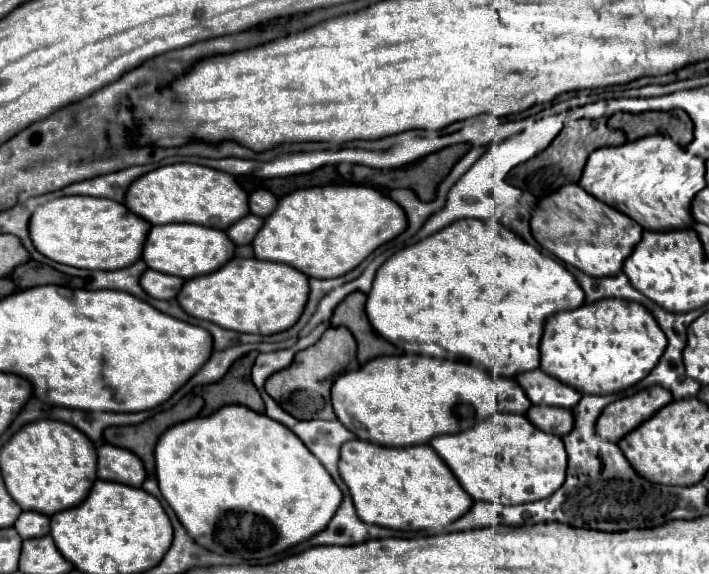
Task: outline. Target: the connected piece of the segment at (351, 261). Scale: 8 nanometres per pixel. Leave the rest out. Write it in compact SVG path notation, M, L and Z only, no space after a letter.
M364 185L310 187L310 189L296 189L278 201L278 207L264 219L262 229L252 241L252 249L256 259L286 263L302 271L306 277L332 279L332 277L342 277L354 267L358 267L376 247L392 241L404 229L406 229L406 219L402 207L398 203L392 203L390 197L382 195L372 187L364 187Z

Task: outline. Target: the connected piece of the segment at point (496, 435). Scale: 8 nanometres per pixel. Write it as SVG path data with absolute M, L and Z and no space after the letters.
M494 413L468 431L438 435L430 445L476 501L484 499L498 505L520 505L546 499L562 487L566 477L566 451L562 439L536 429L524 415Z

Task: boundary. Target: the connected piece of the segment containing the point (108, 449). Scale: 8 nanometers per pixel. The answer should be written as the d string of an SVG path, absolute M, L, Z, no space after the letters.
M106 443L98 447L98 477L140 487L146 479L146 471L142 461L132 451Z

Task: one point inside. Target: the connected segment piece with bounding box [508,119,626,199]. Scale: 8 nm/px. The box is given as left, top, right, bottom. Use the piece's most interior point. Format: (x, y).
(561, 162)

